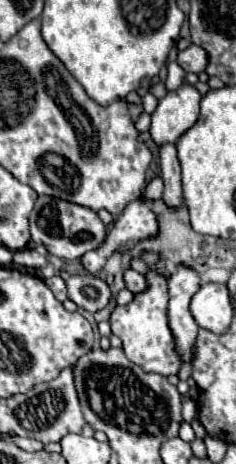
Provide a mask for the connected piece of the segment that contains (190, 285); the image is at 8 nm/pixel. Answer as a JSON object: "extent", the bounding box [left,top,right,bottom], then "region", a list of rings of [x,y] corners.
{"extent":[167,267,201,363],"region":[[[179,267],[177,275],[169,279],[167,317],[169,317],[169,329],[175,341],[175,353],[181,357],[183,363],[191,361],[193,349],[195,349],[195,337],[199,331],[199,325],[195,323],[189,311],[189,301],[199,289],[199,285],[201,281],[197,271],[187,267]]]}

